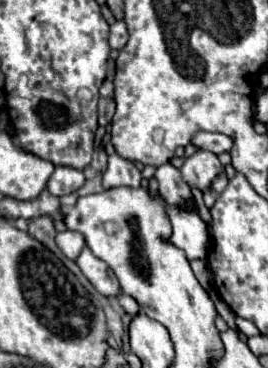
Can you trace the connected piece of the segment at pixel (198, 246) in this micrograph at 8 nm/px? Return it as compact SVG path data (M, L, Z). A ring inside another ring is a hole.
M167 205L167 215L173 225L173 235L169 241L173 245L177 245L179 249L183 249L187 259L207 257L211 237L209 237L207 225L201 221L199 213Z

